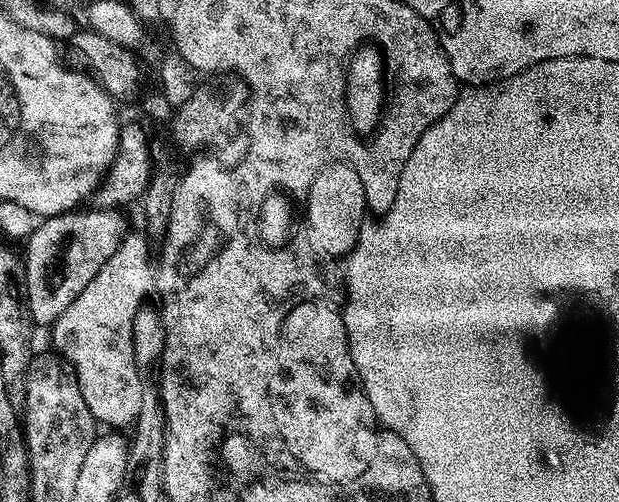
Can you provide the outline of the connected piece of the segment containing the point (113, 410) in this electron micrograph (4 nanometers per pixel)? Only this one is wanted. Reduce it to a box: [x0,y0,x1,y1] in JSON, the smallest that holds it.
[50,265,145,429]

